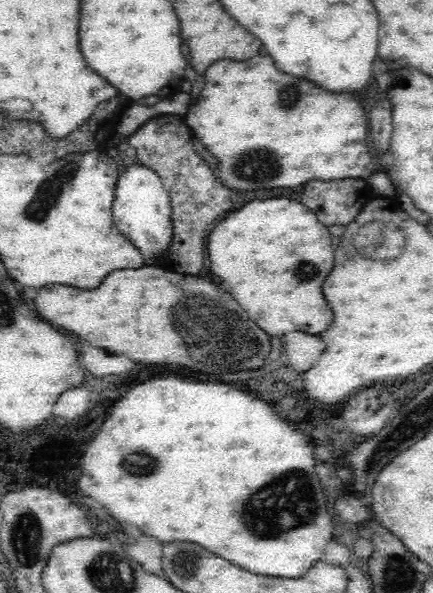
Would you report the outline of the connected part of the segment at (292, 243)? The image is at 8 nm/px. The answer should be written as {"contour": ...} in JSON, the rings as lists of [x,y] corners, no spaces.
{"contour":[[[266,199],[250,201],[230,217],[226,217],[208,237],[208,257],[210,269],[224,283],[228,293],[236,299],[242,309],[268,333],[284,335],[290,331],[302,331],[318,335],[332,323],[332,309],[322,295],[322,283],[334,267],[334,247],[328,229],[318,223],[316,215],[292,201],[292,199]]]}

